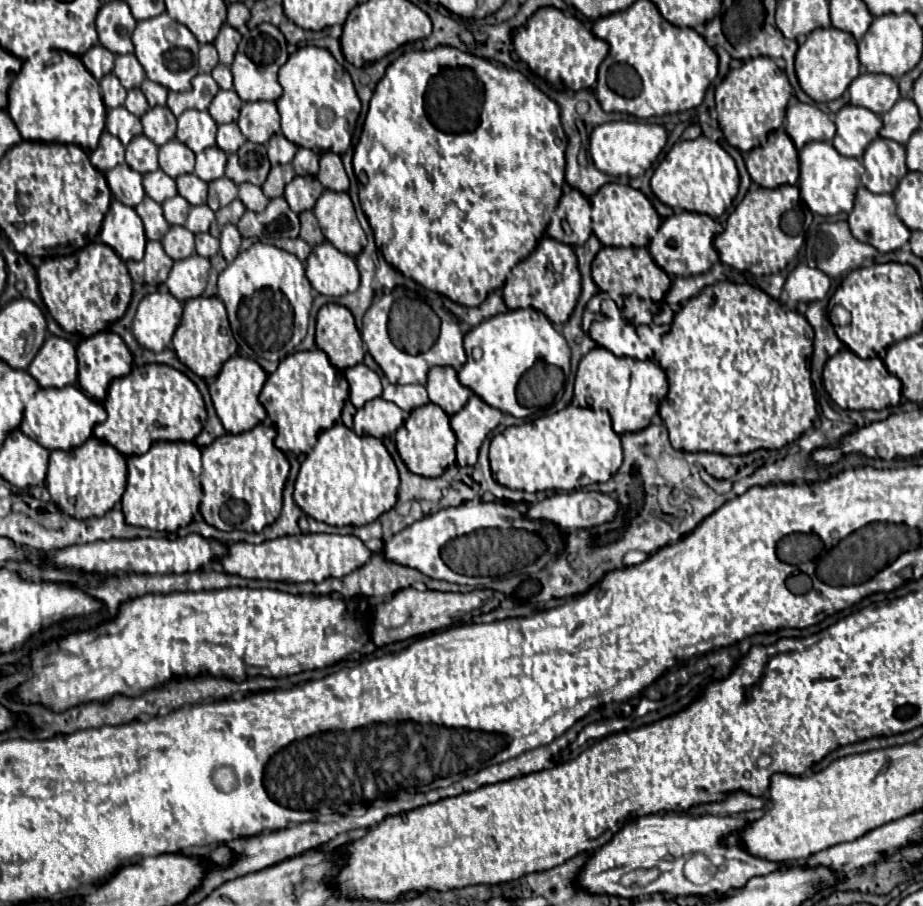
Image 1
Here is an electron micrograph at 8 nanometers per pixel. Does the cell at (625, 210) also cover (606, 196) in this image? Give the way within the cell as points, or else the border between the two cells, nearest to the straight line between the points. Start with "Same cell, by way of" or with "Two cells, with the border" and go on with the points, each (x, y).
Same cell, by way of (612, 209)

